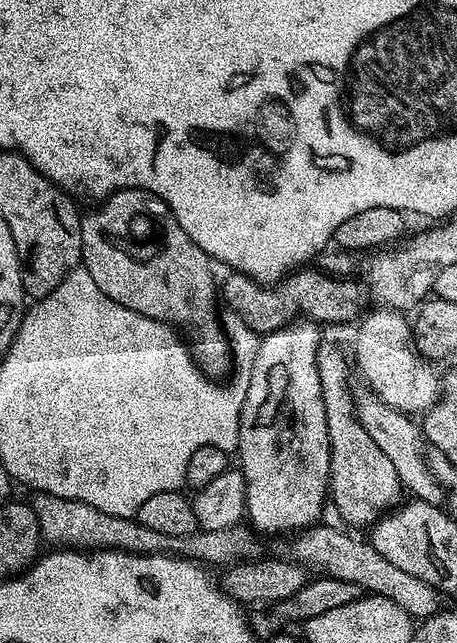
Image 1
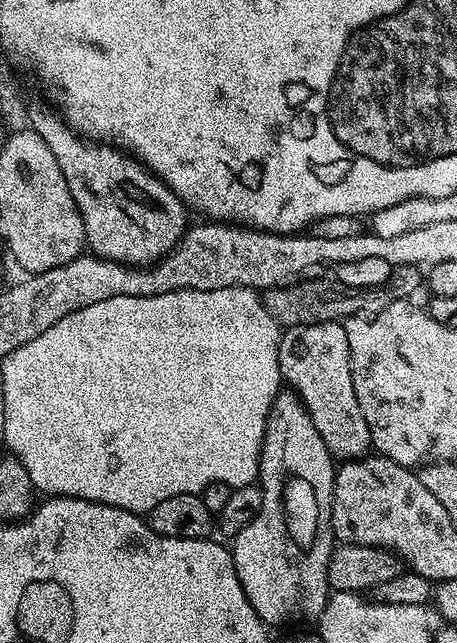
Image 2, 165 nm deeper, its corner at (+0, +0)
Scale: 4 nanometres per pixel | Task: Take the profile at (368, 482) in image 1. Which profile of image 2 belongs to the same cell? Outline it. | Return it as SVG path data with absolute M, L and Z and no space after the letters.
M316 323L285 331L280 338L280 374L283 383L300 397L333 459L363 459L369 453L372 435L354 393L349 339L343 323Z

